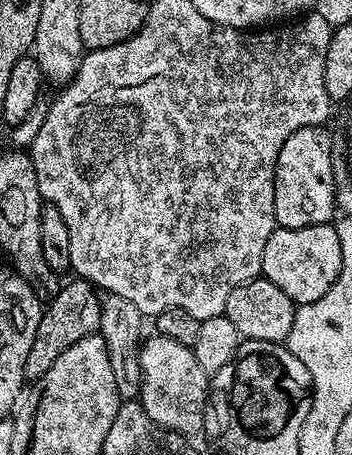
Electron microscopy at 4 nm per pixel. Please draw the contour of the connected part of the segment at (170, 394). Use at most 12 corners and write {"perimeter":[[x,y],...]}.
{"perimeter":[[147,335],[136,352],[142,409],[201,433],[208,374],[191,345]]}

